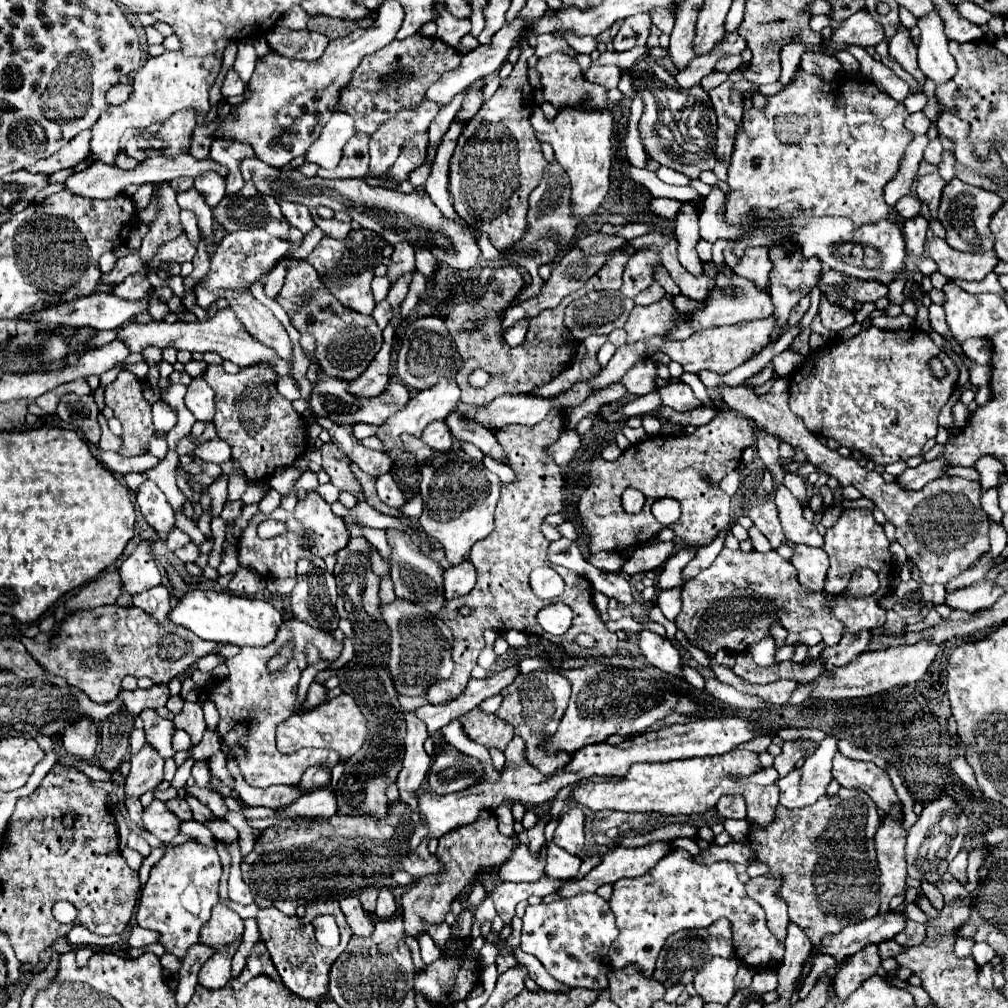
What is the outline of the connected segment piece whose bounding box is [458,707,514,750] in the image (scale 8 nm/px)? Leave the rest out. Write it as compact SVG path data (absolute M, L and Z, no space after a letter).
M478 707L472 709L468 714L464 714L458 720L462 722L466 734L474 742L478 742L486 748L494 746L494 748L504 750L506 744L514 736L514 728L508 722L502 722L494 714L482 714Z

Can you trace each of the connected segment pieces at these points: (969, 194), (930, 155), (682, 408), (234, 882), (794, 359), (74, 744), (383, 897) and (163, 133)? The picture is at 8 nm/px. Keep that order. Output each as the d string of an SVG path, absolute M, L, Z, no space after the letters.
M958 178L950 180L944 186L942 192L942 202L940 202L940 210L938 210L938 218L942 222L942 226L946 228L946 242L960 252L984 252L992 248L992 232L988 228L992 214L1002 206L1002 198L994 192L970 186L960 182Z
M938 138L930 140L930 144L928 144L926 152L924 152L924 160L930 162L930 164L940 164L942 162L942 152L944 152L944 148L942 148L940 140Z
M670 384L670 386L662 386L660 390L662 402L664 406L676 410L676 412L688 412L692 408L704 406L692 392L692 388L688 384Z
M234 860L230 866L230 878L228 878L228 896L232 902L240 904L252 904L254 898L250 894L250 888L244 884L240 874L240 860Z
M786 350L786 352L778 354L778 356L774 356L772 364L774 364L778 376L790 380L792 374L794 374L794 370L802 364L802 360L804 360L804 358L802 358L800 354L796 354L796 352L792 352L792 350Z
M82 718L78 726L68 726L62 732L62 742L72 756L90 760L96 754L98 728L94 726L94 722L90 722L90 718Z
M382 890L378 896L378 906L376 906L376 916L378 918L390 918L398 912L398 902L394 900L390 890Z
M180 110L172 118L168 118L164 122L162 130L158 132L158 138L166 140L170 144L168 148L161 150L162 154L166 156L164 150L170 150L172 156L187 152L194 126L196 126L196 114L194 114L194 110Z

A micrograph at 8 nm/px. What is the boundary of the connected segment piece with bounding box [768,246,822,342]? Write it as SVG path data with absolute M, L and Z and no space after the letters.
M774 246L770 248L770 260L774 264L770 272L770 298L774 304L774 318L776 318L776 328L774 334L770 334L770 342L776 342L782 336L782 330L790 318L790 310L798 304L802 296L806 296L818 282L818 274L822 272L822 264L818 258L802 258L802 252L794 246Z

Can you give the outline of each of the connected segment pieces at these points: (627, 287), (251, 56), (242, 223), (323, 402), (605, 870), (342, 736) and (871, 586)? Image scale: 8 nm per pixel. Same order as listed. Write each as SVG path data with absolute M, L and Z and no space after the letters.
M648 248L638 250L630 262L626 262L626 270L622 274L622 294L626 294L628 298L634 298L636 294L640 294L642 290L646 290L654 278L652 278L652 266L660 262L660 256Z
M242 40L238 42L238 56L236 56L236 62L234 62L234 70L238 72L238 76L242 78L242 82L246 84L254 72L254 66L256 66L256 50L252 46L250 40Z
M250 182L236 196L224 196L224 200L212 210L226 232L264 228L276 238L290 242L290 224L280 214L280 206L274 198L260 194Z
M324 372L318 376L318 384L314 386L314 394L312 394L312 400L310 400L310 408L316 416L326 416L326 418L332 418L334 422L338 424L354 424L354 422L366 422L366 424L374 424L374 426L380 426L382 422L386 422L388 416L396 414L398 410L404 408L404 404L407 404L410 400L410 391L404 384L400 382L390 382L388 390L382 392L380 396L374 396L374 398L352 398L352 394L346 392L348 384L342 382L342 380L336 380L336 378L328 378Z
M658 840L638 848L616 846L602 856L600 864L594 866L586 878L578 882L574 880L566 882L558 890L558 894L562 894L564 898L570 898L580 892L596 892L602 884L608 884L608 882L616 882L622 878L638 878L646 874L650 866L656 866L658 860L662 860L672 850L674 850L672 840L666 840L666 842Z
M346 694L332 698L324 706L318 706L316 710L292 716L290 720L282 722L276 732L276 744L282 754L292 754L304 746L312 746L336 750L342 758L350 758L364 746L366 738L368 738L366 718L360 714L360 708L354 702L354 698Z
M860 568L848 584L848 594L852 598L864 598L864 596L874 594L878 590L878 586L880 586L878 576L870 568Z

